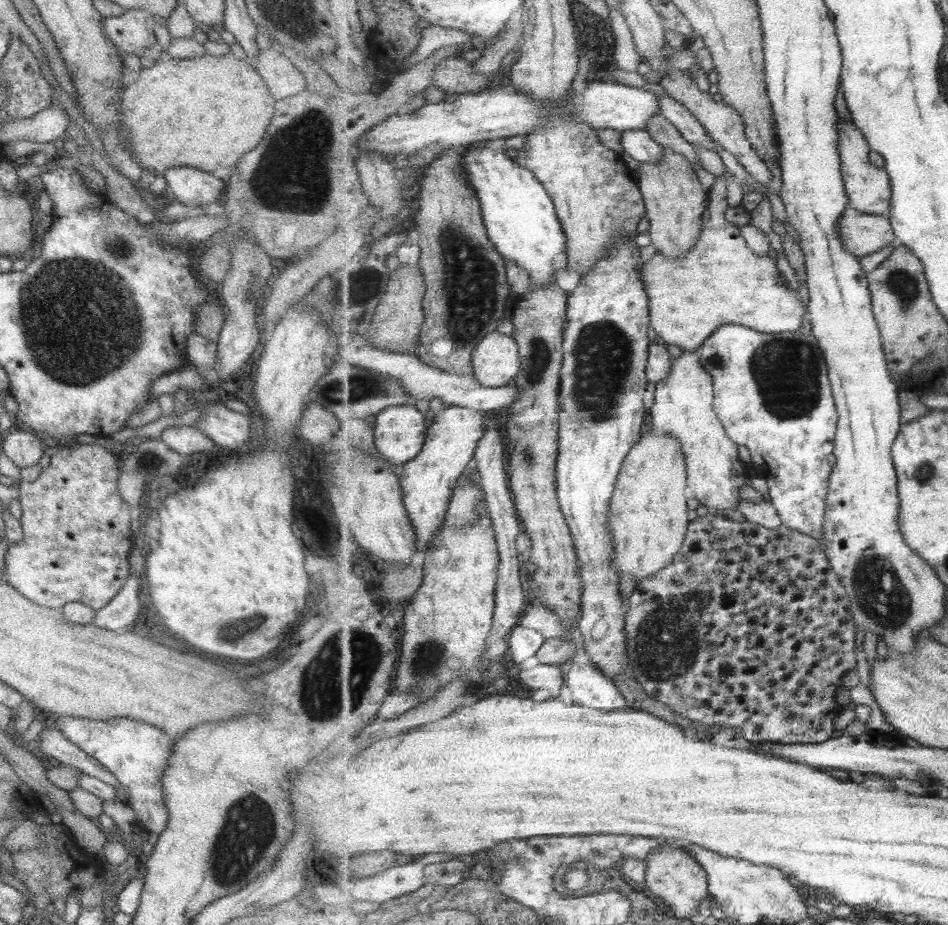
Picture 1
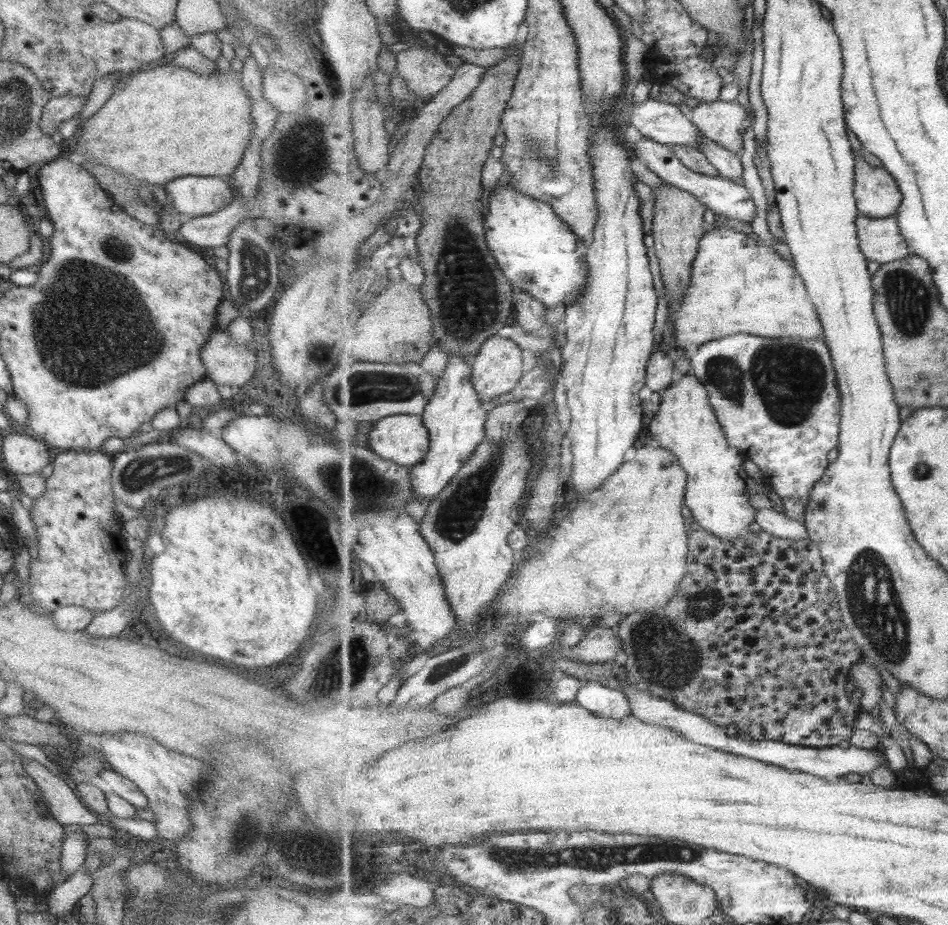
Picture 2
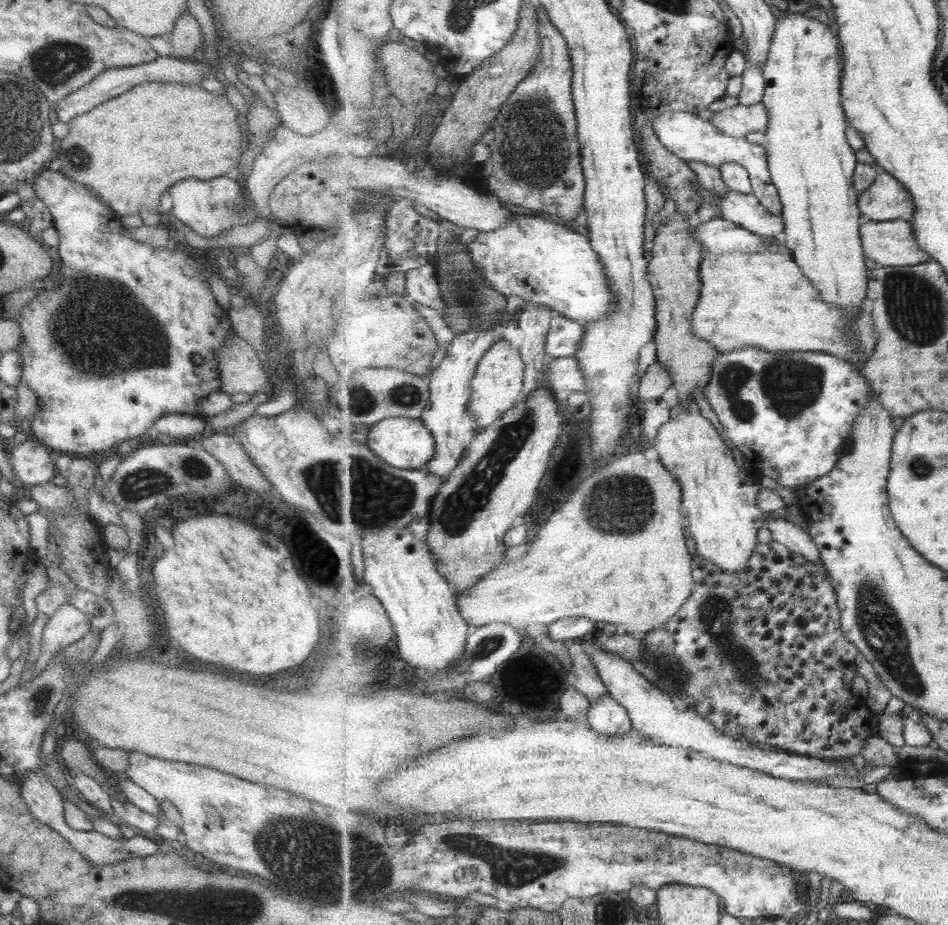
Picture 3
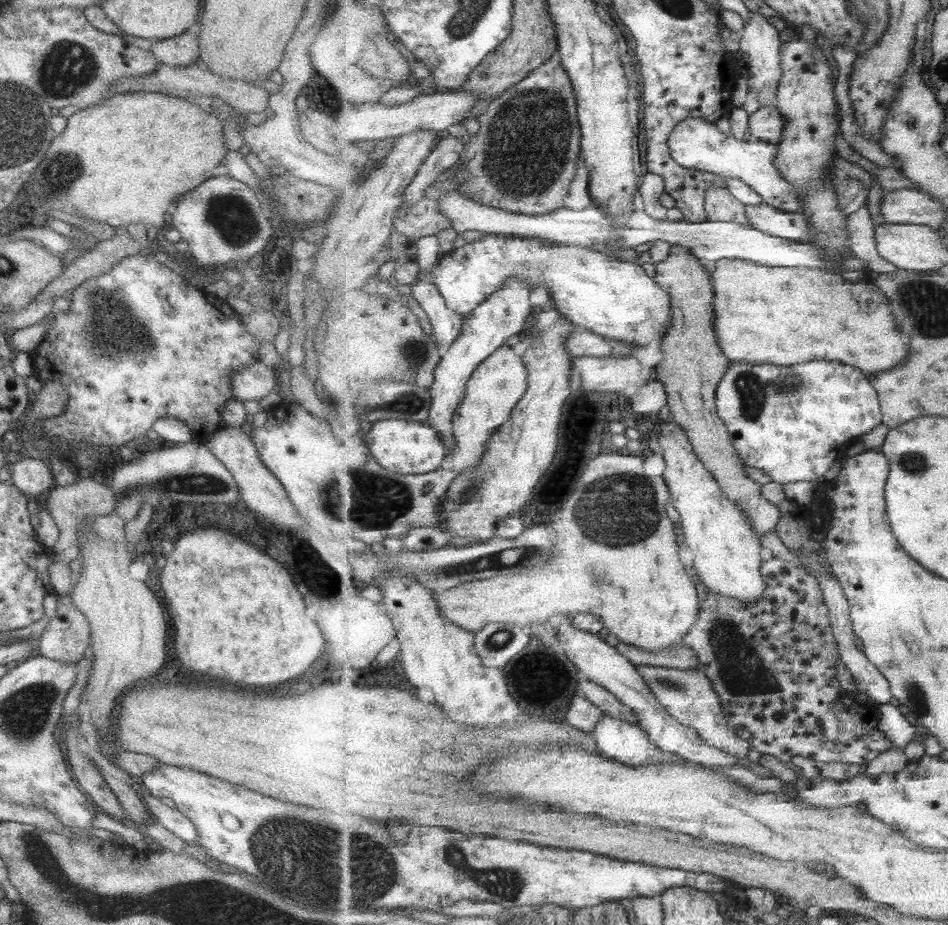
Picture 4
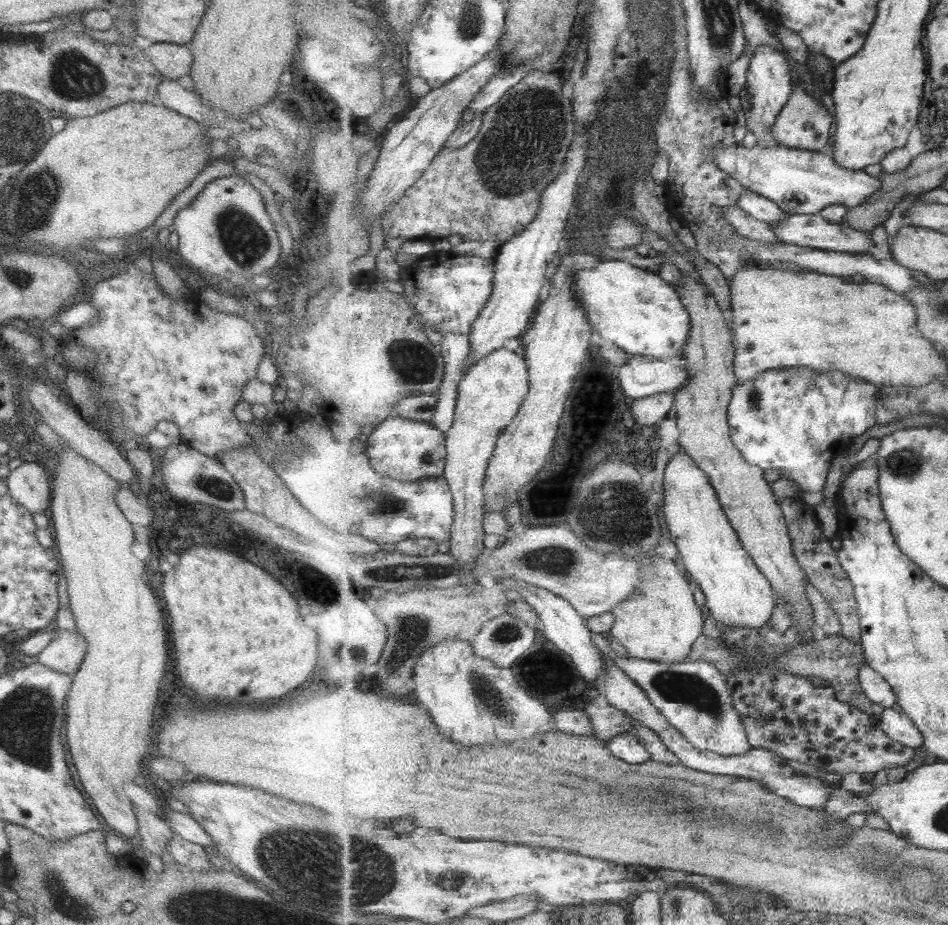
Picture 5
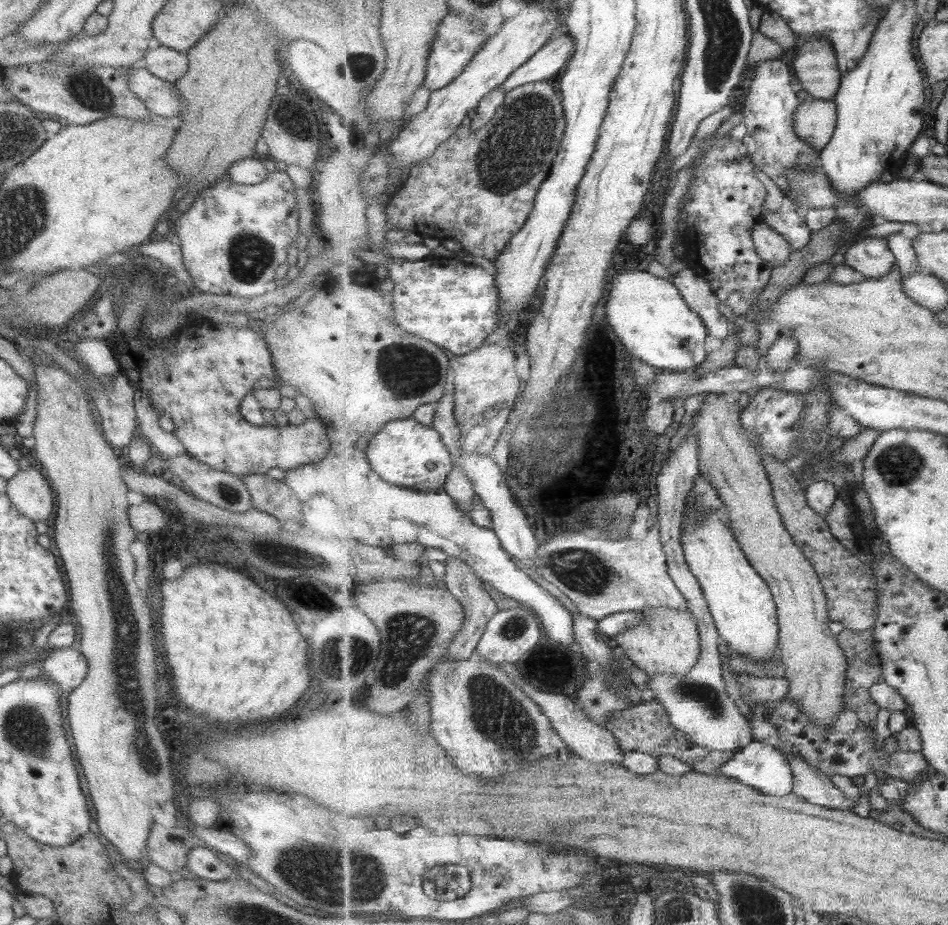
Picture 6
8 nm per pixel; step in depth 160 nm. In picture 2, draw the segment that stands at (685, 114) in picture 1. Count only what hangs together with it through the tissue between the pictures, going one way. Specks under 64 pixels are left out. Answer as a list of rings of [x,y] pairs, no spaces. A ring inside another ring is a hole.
[[[703,137],[700,142],[700,151],[707,156],[709,162],[727,178],[741,178],[743,176],[743,164],[741,157],[714,140]]]

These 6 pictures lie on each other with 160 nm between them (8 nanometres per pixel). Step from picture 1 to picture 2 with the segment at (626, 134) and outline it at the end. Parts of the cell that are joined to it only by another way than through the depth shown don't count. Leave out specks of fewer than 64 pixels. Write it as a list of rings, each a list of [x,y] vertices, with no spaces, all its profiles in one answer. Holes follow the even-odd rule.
[[[643,137],[631,146],[630,150],[634,157],[645,160],[646,166],[654,172],[663,182],[686,190],[694,194],[701,202],[704,202],[715,215],[724,215],[731,220],[740,220],[750,223],[755,218],[755,202],[753,196],[745,186],[736,184],[723,177],[707,176],[691,170],[681,162],[675,154],[674,145],[655,142],[653,139]]]

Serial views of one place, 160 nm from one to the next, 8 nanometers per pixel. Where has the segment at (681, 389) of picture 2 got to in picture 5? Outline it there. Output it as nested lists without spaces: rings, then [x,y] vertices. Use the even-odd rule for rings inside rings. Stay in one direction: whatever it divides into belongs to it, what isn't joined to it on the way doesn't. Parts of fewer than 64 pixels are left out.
[[[681,449],[668,460],[663,484],[666,531],[679,547],[682,569],[704,593],[706,613],[726,627],[760,629],[766,625],[776,607],[774,586],[744,547],[708,474]]]

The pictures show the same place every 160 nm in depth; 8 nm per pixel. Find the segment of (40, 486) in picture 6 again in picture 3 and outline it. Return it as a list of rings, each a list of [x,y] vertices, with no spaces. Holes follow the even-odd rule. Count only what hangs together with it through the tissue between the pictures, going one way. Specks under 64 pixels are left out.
[[[29,438],[11,448],[9,463],[20,488],[40,485],[53,478],[56,469],[49,454],[54,454],[49,447]]]

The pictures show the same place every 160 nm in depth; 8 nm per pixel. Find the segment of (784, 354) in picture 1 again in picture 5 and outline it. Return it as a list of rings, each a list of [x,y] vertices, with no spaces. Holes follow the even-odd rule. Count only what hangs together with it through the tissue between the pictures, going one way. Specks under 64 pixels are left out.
[[[781,369],[766,370],[757,378],[732,388],[728,416],[733,443],[753,466],[763,470],[781,470],[781,476],[795,482],[801,490],[823,495],[833,461],[847,452],[857,436],[877,425],[878,389],[878,386],[865,379],[841,371],[818,373],[812,369],[803,369],[800,373],[792,373]]]

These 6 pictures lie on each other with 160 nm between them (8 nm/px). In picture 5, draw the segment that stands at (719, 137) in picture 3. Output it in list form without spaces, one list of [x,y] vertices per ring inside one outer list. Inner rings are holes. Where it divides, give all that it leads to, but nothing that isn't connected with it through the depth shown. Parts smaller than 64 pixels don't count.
[[[738,143],[728,149],[717,149],[712,160],[731,178],[777,203],[789,215],[817,214],[826,206],[837,203],[846,204],[851,210],[857,205],[863,205],[882,185],[879,178],[865,171],[849,170],[838,165],[834,155],[827,156],[819,151],[793,149],[783,145],[763,148],[757,144],[746,148]]]

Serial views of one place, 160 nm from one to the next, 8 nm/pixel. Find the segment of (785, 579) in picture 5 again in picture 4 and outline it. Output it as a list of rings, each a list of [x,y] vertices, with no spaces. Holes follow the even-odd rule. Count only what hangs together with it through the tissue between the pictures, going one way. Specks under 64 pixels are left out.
[[[671,246],[668,257],[654,266],[656,283],[670,294],[672,320],[662,338],[663,358],[655,374],[668,392],[669,420],[685,430],[701,462],[720,482],[725,496],[736,502],[747,514],[759,535],[775,530],[782,512],[780,507],[762,498],[763,485],[747,477],[743,460],[737,453],[729,430],[718,413],[716,392],[731,365],[721,350],[716,335],[716,291],[706,263],[687,247]]]

